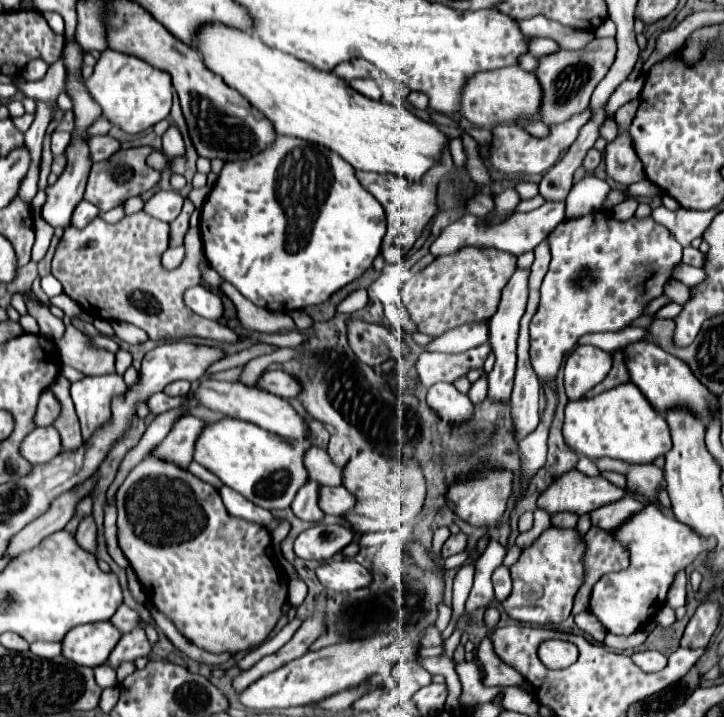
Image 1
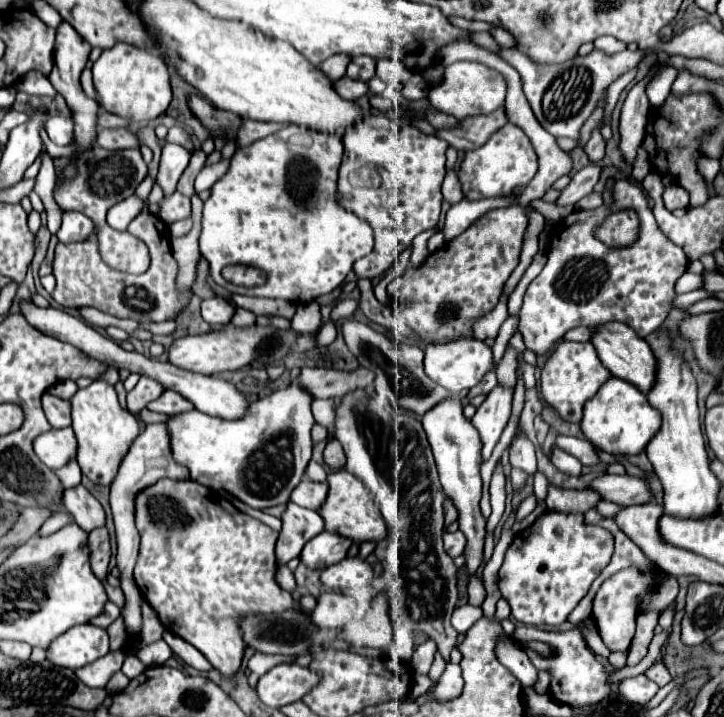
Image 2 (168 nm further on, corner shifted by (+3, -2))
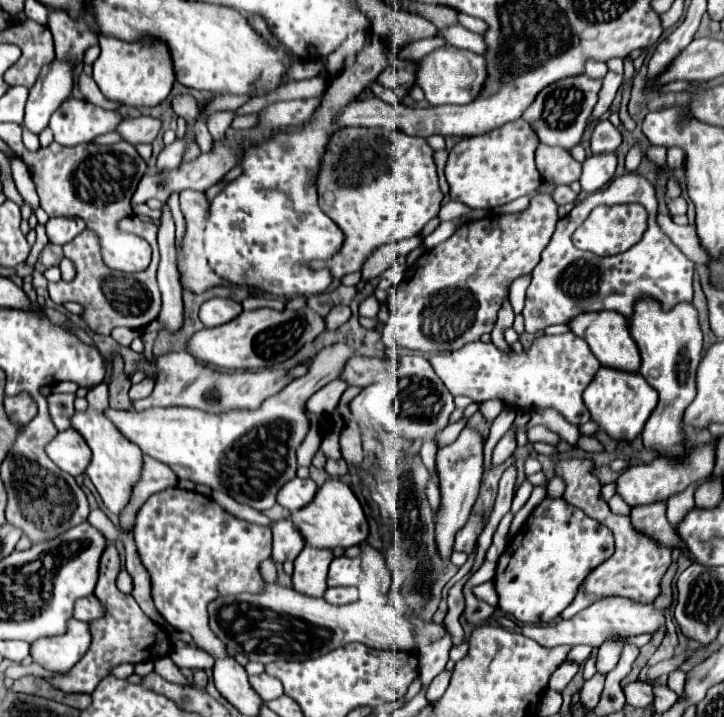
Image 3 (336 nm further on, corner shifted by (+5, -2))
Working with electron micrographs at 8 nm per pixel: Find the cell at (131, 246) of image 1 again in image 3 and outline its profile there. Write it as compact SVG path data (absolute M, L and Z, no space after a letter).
M127 216L119 222L119 228L131 234L137 234L141 238L145 238L151 248L153 248L153 260L151 266L137 274L137 276L125 276L121 272L111 272L107 266L103 266L101 260L101 252L99 252L99 242L95 240L95 234L91 234L89 230L85 230L83 234L79 234L75 240L67 242L63 246L65 258L69 258L75 266L75 278L65 282L57 282L57 284L49 284L49 296L55 304L63 306L65 302L79 302L85 306L87 314L83 314L85 322L89 324L89 328L97 334L109 334L111 328L117 326L127 326L133 330L141 330L145 328L151 320L155 320L161 312L161 292L157 286L157 266L159 266L159 248L157 248L157 224L153 222L145 222L139 216Z

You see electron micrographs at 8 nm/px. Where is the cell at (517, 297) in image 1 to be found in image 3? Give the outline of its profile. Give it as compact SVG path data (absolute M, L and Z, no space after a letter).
M465 426L459 438L441 448L437 452L437 476L439 476L439 490L441 490L441 512L435 514L437 524L437 544L441 556L451 556L453 552L453 536L459 528L463 528L471 516L471 508L479 496L481 486L481 472L483 472L483 444L485 438L475 430Z

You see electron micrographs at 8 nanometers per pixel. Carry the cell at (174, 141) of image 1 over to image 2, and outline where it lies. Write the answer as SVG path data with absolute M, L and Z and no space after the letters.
M165 144L163 146L159 174L157 174L157 184L161 186L163 196L171 196L175 192L177 180L183 174L183 170L187 168L189 158L191 158L191 154L179 144Z

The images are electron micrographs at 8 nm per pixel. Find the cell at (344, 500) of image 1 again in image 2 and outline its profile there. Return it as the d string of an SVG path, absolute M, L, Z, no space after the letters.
M301 480L301 484L297 484L297 488L293 488L293 492L289 494L289 500L295 504L301 504L309 510L317 510L327 498L327 484L317 484L317 482L309 482L309 480Z

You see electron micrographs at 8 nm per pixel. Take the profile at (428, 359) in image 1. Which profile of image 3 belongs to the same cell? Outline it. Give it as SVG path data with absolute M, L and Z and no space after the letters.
M573 332L561 336L539 336L527 352L513 352L509 356L499 352L493 342L485 344L477 340L449 354L435 354L429 358L429 364L453 396L469 396L477 404L499 398L521 410L553 406L573 426L583 426L591 420L589 412L585 412L581 394L601 368L599 360L589 352L587 342Z

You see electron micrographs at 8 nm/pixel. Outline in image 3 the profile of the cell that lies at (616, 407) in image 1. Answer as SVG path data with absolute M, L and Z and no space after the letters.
M601 368L593 382L587 386L583 392L583 402L591 412L591 420L607 432L613 440L635 440L645 422L649 420L651 412L657 406L657 392L643 380L641 374L631 374L631 372L621 372L621 370L611 370L611 368Z

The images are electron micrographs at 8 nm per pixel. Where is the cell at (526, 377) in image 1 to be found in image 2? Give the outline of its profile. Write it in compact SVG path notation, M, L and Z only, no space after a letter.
M519 436L513 446L511 446L511 466L513 468L519 468L523 472L527 472L529 476L533 476L537 472L537 464L535 464L535 448L533 444L525 438L525 436Z

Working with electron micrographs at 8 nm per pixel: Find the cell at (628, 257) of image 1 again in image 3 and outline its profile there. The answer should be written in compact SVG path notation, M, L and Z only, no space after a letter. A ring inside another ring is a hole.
M635 172L613 178L603 190L581 198L581 202L565 218L559 218L551 242L541 252L541 262L531 272L533 278L527 288L527 298L523 308L525 332L541 334L547 326L567 324L579 314L601 312L601 310L613 310L623 314L627 320L631 320L635 312L635 304L643 300L643 296L657 300L663 310L671 310L675 304L691 302L693 262L659 230L655 216L657 216L655 188ZM627 202L637 202L645 206L649 214L649 228L639 244L635 244L627 252L607 256L607 258L575 248L571 236L595 206L601 204L613 206L613 204L627 204Z

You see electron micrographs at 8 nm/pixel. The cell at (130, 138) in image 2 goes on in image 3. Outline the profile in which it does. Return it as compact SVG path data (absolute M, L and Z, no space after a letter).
M139 116L139 118L133 118L133 120L123 120L117 126L117 134L133 146L151 144L155 140L159 128L161 128L161 120Z

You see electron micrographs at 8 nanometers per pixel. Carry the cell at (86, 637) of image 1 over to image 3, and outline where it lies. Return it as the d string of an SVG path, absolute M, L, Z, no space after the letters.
M71 618L63 636L39 638L31 646L31 656L37 664L51 672L67 672L83 658L91 646L89 624Z

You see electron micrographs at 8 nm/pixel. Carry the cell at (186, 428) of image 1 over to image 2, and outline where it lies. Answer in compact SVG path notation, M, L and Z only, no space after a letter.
M149 424L139 434L139 438L133 442L129 454L121 462L117 478L111 484L111 510L113 510L115 530L117 530L117 568L121 570L121 590L123 590L125 600L127 600L123 616L125 616L125 626L129 628L131 634L141 632L141 608L139 608L141 606L141 592L133 580L133 568L135 568L137 552L139 552L139 532L135 528L133 500L137 498L137 492L141 492L141 488L149 488L149 484L155 484L161 478L189 480L189 470L173 460L171 446L169 446L169 434L167 434L165 424Z

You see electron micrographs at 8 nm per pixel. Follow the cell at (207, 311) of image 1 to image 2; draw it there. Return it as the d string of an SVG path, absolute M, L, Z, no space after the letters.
M213 296L213 298L205 298L201 302L201 316L211 326L225 326L225 324L229 324L233 314L235 314L235 306L229 304L227 300L223 300L223 298Z

